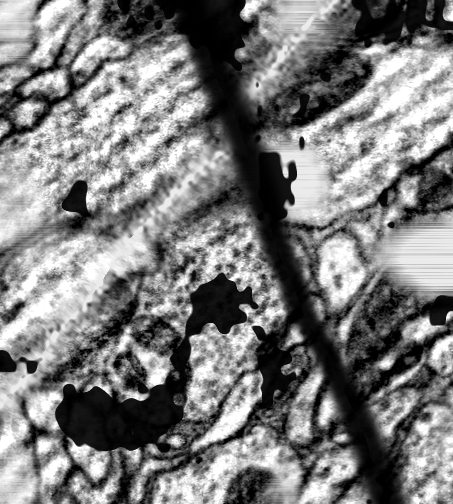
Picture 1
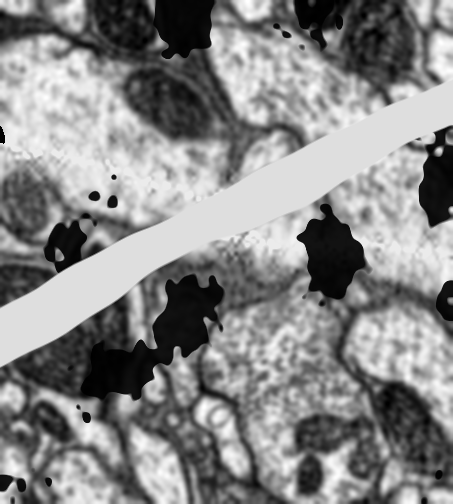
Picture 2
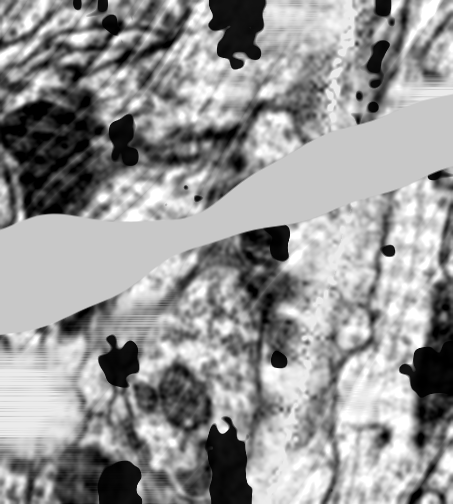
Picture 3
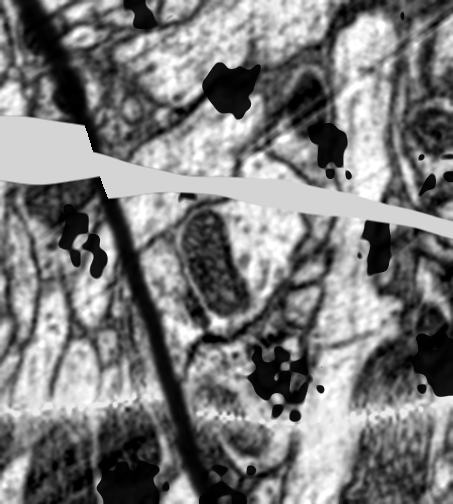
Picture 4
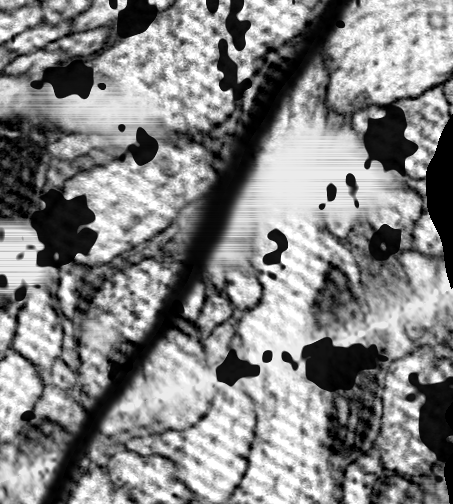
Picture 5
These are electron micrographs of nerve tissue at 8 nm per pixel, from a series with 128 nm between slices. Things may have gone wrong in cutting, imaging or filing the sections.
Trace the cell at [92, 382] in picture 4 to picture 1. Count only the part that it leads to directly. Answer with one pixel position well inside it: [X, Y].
[55, 464]

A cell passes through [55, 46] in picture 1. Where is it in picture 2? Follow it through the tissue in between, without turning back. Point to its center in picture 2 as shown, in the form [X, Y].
[446, 59]

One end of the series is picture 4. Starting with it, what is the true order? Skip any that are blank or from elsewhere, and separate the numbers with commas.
4, 5, 3, 2, 1

